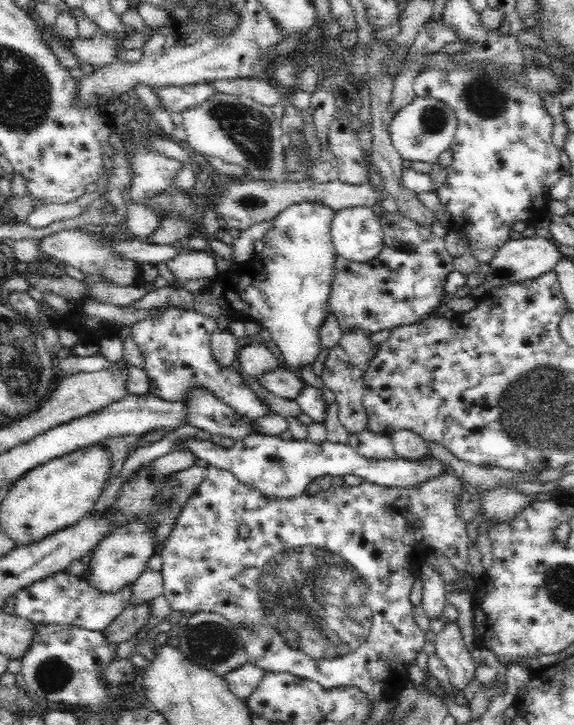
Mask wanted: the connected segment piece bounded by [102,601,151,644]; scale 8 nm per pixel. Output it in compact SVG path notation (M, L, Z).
M151 601L130 605L104 630L106 640L120 644L133 637L138 630L148 627Z

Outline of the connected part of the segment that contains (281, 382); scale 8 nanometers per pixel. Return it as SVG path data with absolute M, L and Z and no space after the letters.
M274 367L272 370L261 372L257 380L262 388L272 393L274 397L291 401L295 400L305 383L299 375L294 375L292 371L282 367Z

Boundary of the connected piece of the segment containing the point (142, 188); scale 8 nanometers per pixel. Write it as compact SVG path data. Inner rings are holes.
M142 148L132 154L130 164L132 186L127 195L129 201L134 203L142 203L148 198L169 191L174 182L172 178L182 167L178 160L170 160Z

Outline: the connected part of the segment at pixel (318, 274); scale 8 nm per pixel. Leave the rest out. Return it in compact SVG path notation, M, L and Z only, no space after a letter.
M322 203L288 206L271 220L270 228L263 236L264 252L252 262L238 266L240 272L230 278L225 273L222 276L218 273L218 282L208 294L192 296L185 288L174 290L168 285L150 291L130 305L136 310L148 310L164 302L174 302L176 307L192 308L188 302L194 298L194 310L210 317L218 316L220 312L228 316L250 316L250 319L258 320L258 324L262 322L270 330L271 340L279 346L288 366L298 370L306 366L312 368L322 352L319 330L329 311L328 295L337 253L331 241L331 222L334 217L335 210L322 206Z

